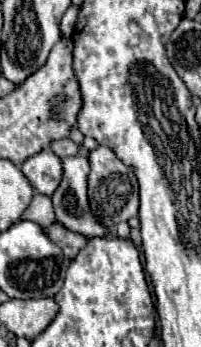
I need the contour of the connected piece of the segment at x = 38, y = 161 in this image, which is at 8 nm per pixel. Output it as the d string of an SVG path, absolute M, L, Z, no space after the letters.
M43 150L41 154L27 158L21 166L21 172L29 178L37 192L51 196L61 182L61 160L51 150Z

